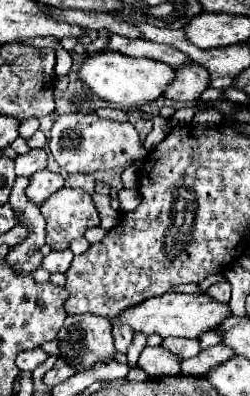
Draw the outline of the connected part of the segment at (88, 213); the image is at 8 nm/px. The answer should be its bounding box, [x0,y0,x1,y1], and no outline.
[41,189,99,251]

